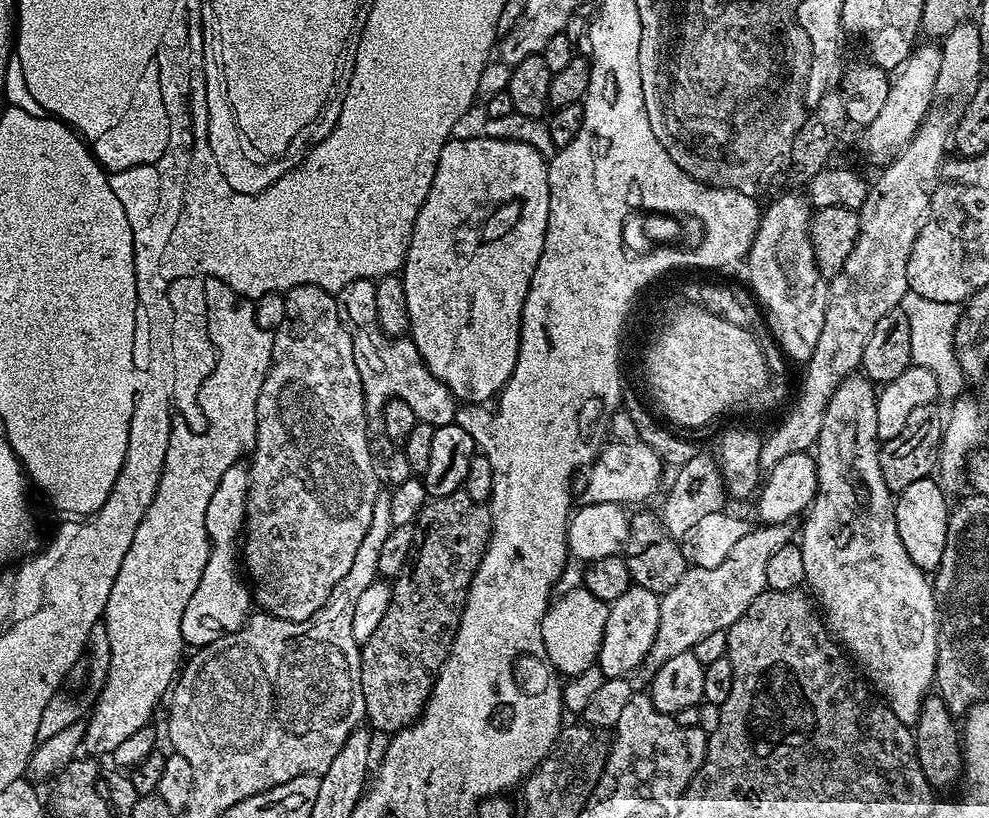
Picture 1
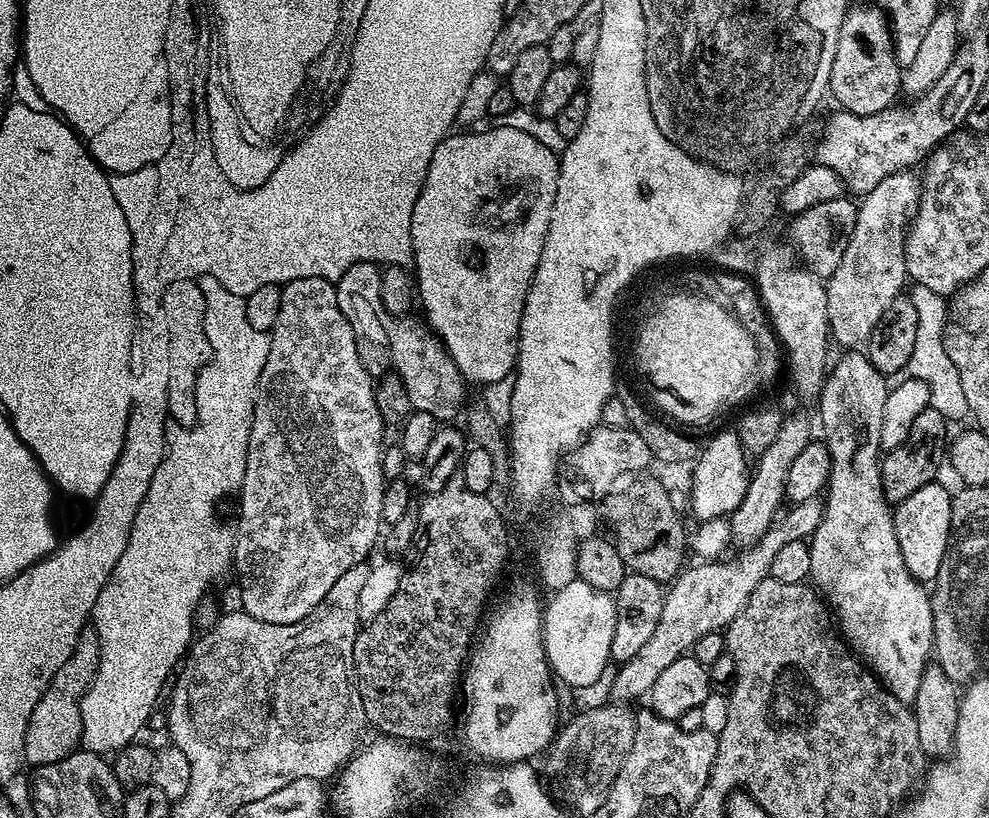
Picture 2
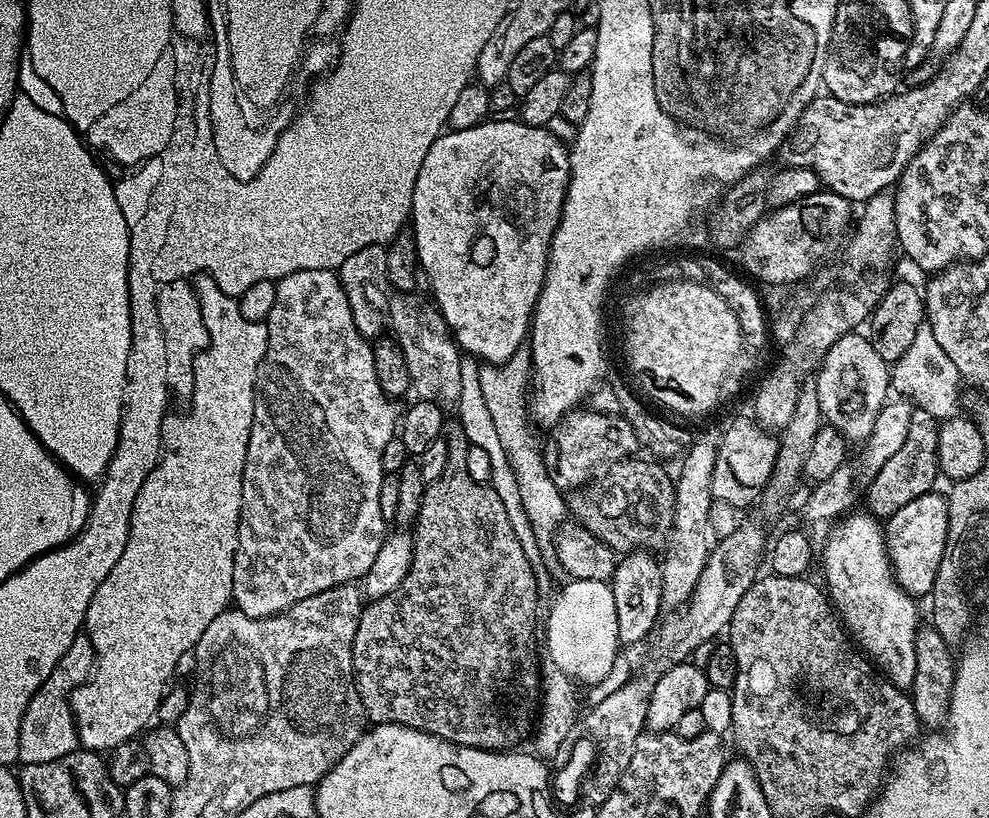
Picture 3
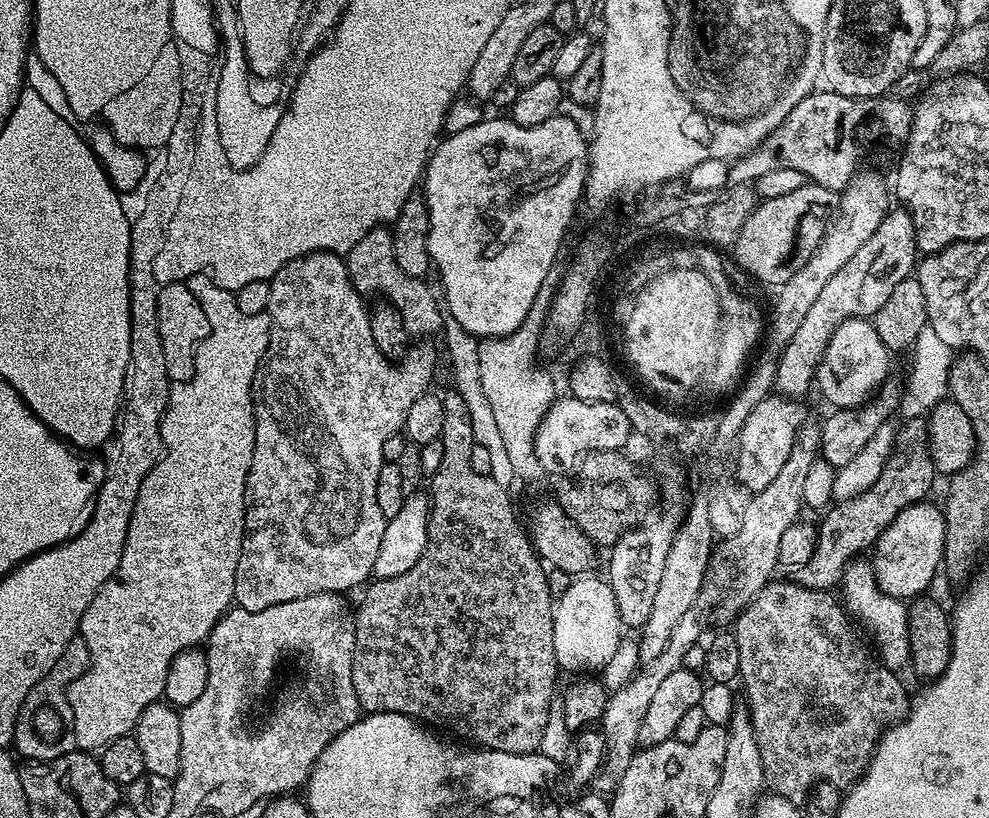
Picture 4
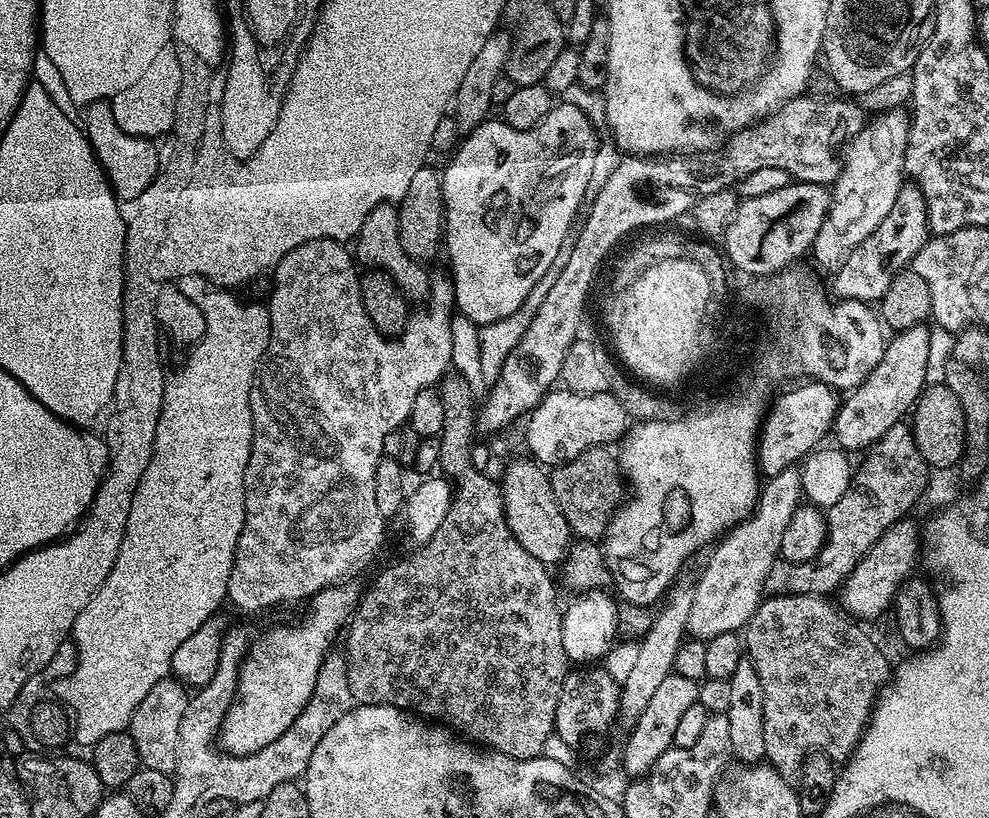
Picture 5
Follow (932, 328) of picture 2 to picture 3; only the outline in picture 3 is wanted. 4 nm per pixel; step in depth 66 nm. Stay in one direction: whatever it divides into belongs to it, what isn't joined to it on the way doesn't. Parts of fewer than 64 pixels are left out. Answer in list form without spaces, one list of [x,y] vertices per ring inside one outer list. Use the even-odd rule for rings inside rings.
[[[932,327],[920,328],[910,350],[906,350],[906,354],[902,354],[902,358],[891,365],[890,388],[893,393],[911,400],[915,407],[926,410],[926,414],[934,414],[934,418],[941,422],[961,415],[960,371],[954,362],[950,362],[946,350],[938,346],[938,338],[934,338]]]

